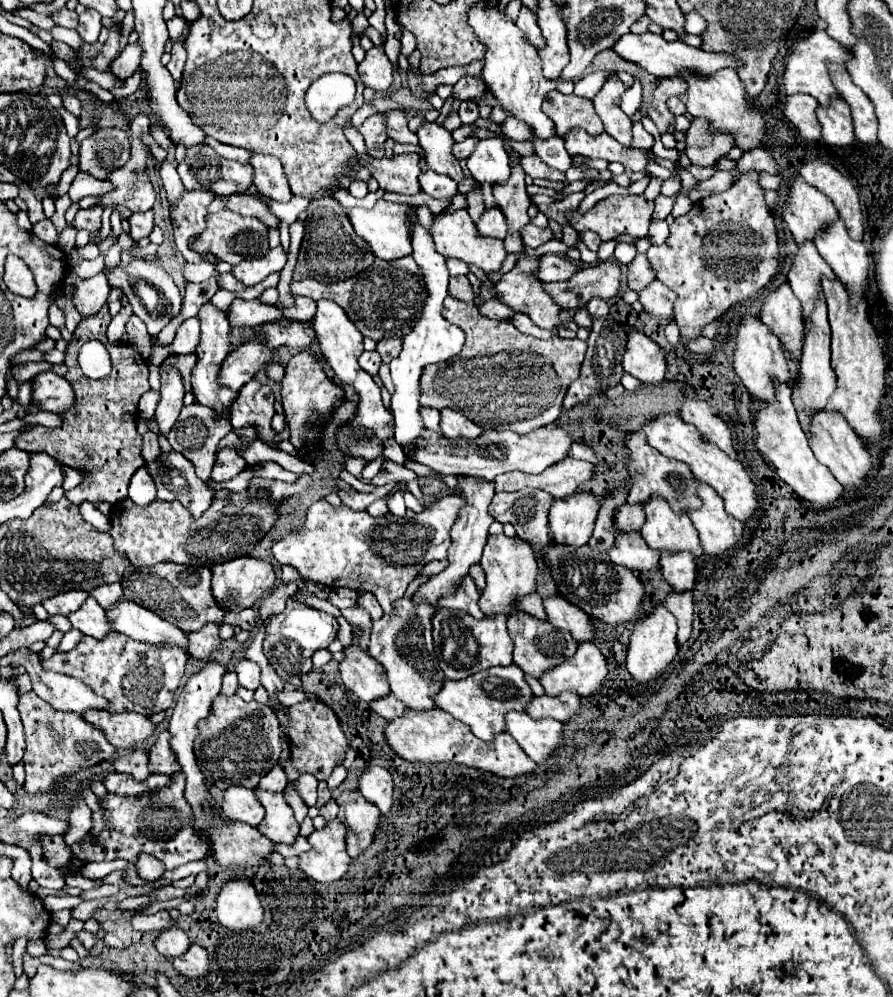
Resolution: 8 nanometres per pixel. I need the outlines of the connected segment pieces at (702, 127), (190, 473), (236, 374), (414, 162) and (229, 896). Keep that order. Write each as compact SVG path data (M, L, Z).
M692 118L692 126L688 130L684 154L694 166L712 166L722 156L726 156L734 146L732 136L728 132L708 132L708 120Z
M162 452L156 462L146 462L148 474L156 484L156 498L178 500L194 518L212 504L212 490L194 474L194 464L180 452Z
M264 338L258 340L248 340L244 342L242 348L236 352L230 352L220 366L220 384L226 388L232 388L238 392L248 380L254 378L254 374L266 366L268 362L274 360L274 350L268 350L262 344Z
M356 154L356 162L370 170L370 176L376 178L380 188L386 192L402 192L402 194L418 194L418 154L394 154L384 158L372 158L368 154Z
M230 878L216 898L216 914L222 926L246 930L262 922L264 910L254 886L246 878Z

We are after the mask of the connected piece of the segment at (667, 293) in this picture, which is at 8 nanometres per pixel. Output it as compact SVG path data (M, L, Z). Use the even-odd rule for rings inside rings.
M654 280L652 284L648 284L648 288L644 288L644 292L640 292L640 302L644 310L668 322L674 318L672 314L674 300L676 300L676 294L666 284L660 284L660 280Z

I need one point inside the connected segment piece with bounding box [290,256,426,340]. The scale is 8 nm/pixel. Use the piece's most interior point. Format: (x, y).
(386, 300)

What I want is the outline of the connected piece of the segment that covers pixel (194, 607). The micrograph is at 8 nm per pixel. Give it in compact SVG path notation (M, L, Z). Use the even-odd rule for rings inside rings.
M172 562L156 564L152 568L128 566L128 572L124 572L122 590L126 600L152 610L162 620L168 620L182 632L194 632L194 630L200 630L206 622L216 624L224 618L224 610L216 604L212 596L210 578L212 578L212 572L208 566L182 566Z

